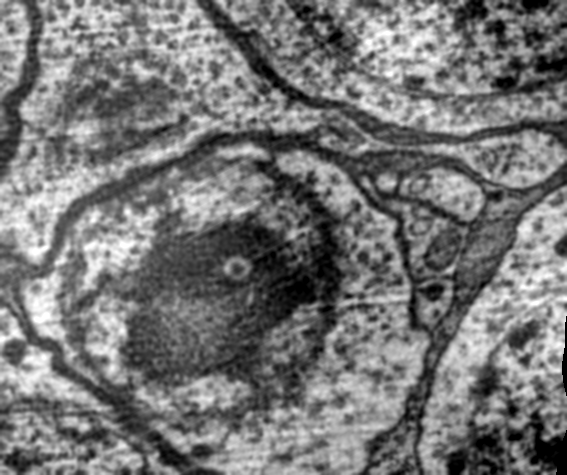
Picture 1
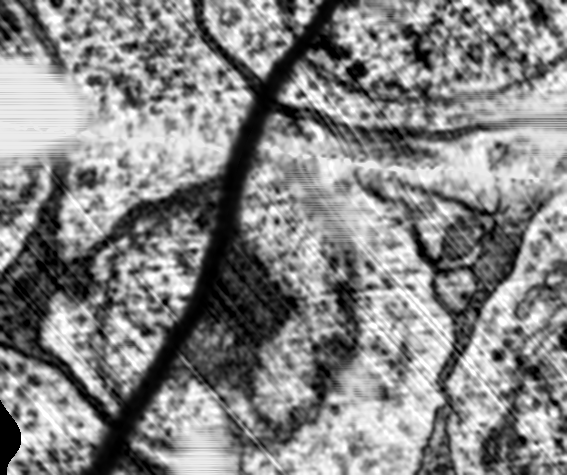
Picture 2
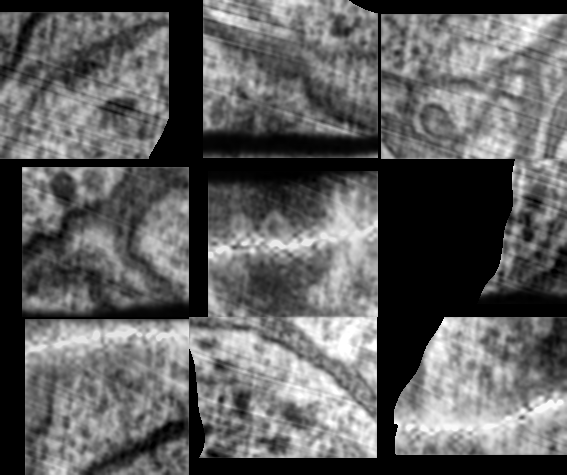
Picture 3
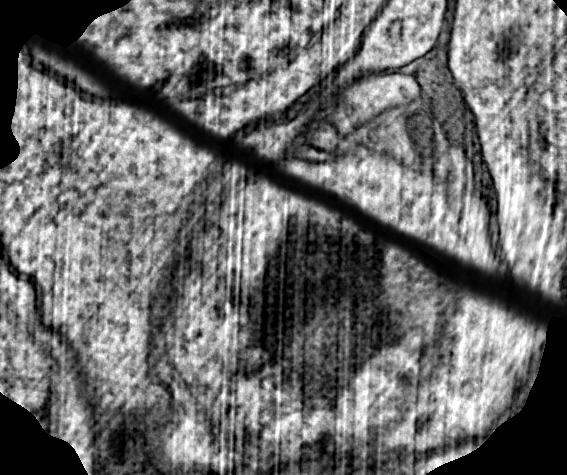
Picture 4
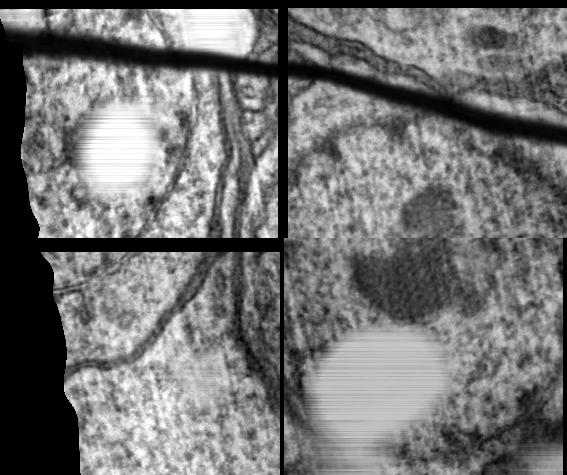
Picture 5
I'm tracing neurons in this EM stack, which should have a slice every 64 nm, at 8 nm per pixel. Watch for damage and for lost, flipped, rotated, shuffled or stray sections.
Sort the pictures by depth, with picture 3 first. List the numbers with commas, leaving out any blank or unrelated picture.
3, 1, 4, 2, 5

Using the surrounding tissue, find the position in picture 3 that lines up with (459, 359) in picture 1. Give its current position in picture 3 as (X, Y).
(326, 397)

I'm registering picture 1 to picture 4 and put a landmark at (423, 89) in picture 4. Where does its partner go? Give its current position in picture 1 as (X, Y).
(485, 212)

